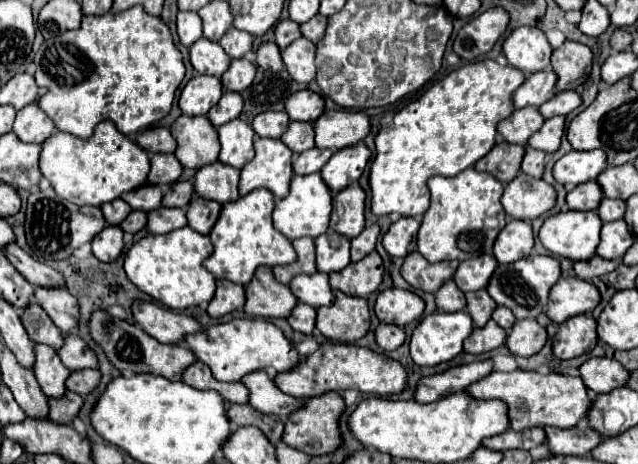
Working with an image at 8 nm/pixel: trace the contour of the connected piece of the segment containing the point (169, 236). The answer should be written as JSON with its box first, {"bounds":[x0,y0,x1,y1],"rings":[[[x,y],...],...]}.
{"bounds":[124,227,216,309],"rings":[[[190,227],[174,229],[164,235],[148,233],[136,241],[124,257],[124,271],[128,279],[146,295],[166,305],[168,309],[186,309],[210,301],[214,297],[216,279],[202,267],[202,261],[212,253],[208,235],[200,235]]]}

